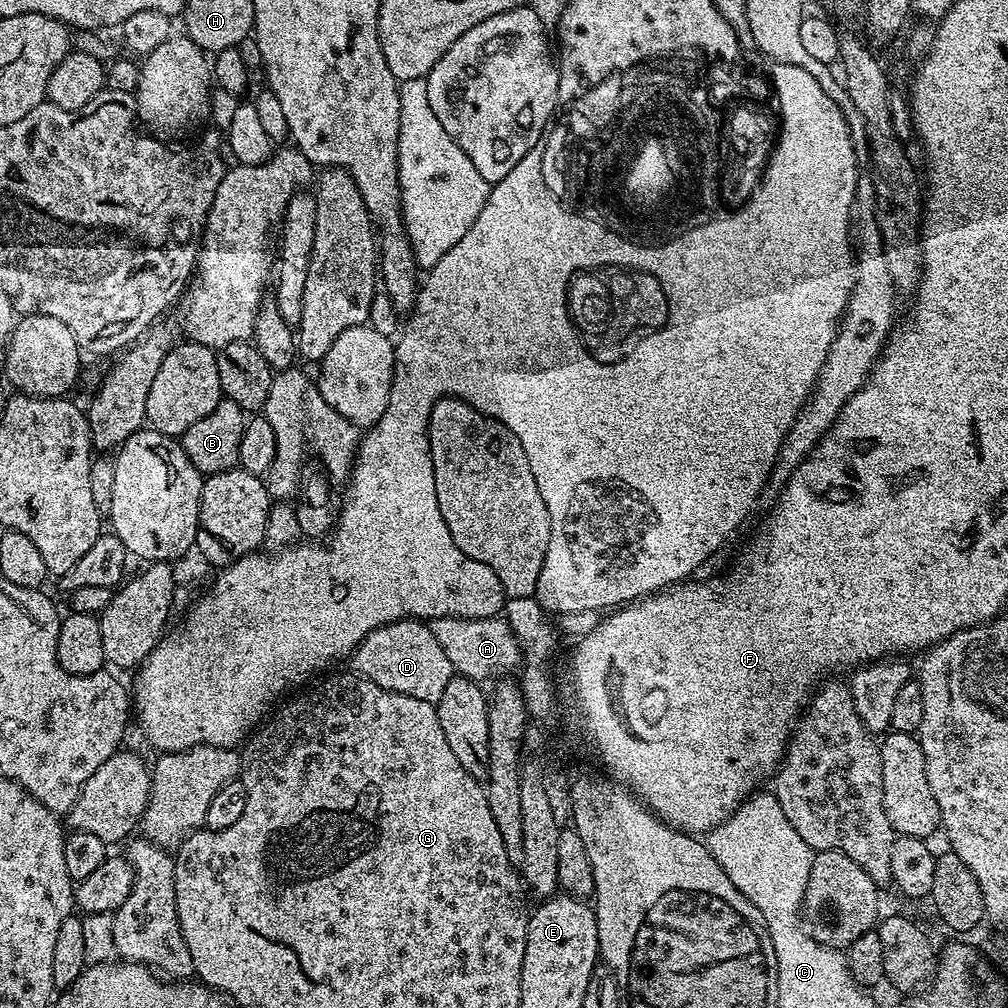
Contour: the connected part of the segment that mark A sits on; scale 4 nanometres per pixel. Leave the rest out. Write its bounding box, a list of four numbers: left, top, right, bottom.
[430,615,521,682]

